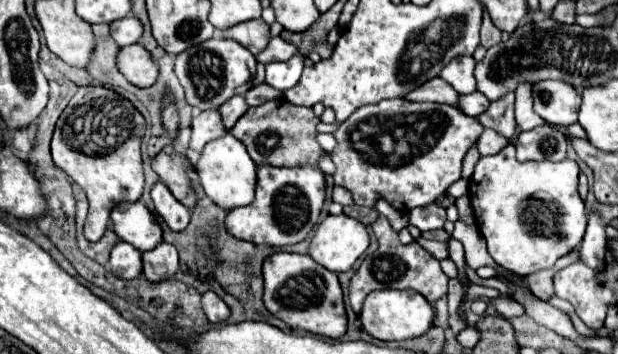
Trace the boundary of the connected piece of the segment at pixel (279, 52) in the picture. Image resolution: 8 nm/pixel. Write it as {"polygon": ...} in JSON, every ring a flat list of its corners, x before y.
{"polygon":[[272,37,272,41,268,43,268,47,256,57,262,63,270,63,270,61,288,61,290,57,298,55,298,47,294,47,292,43,284,41,282,37]]}

